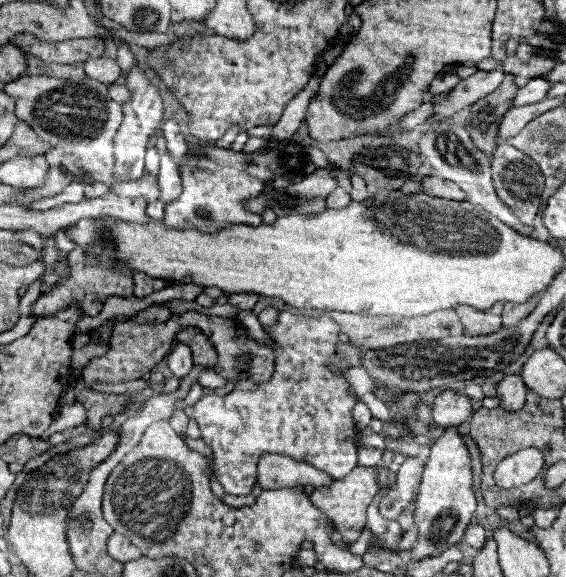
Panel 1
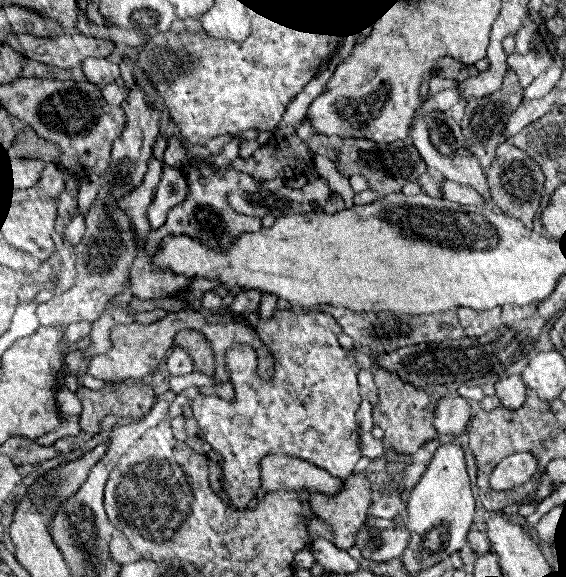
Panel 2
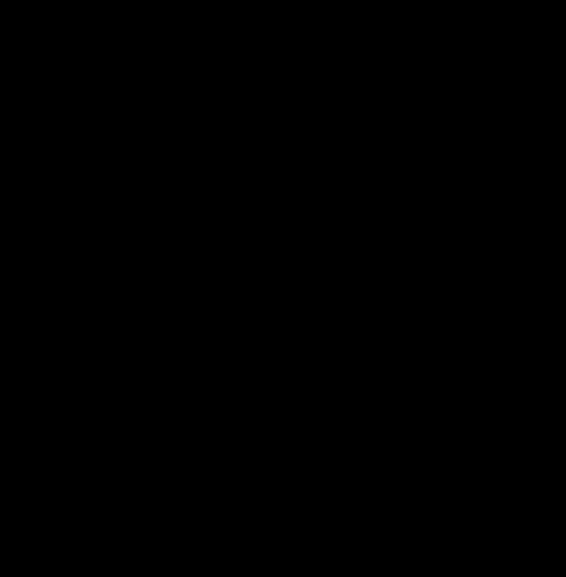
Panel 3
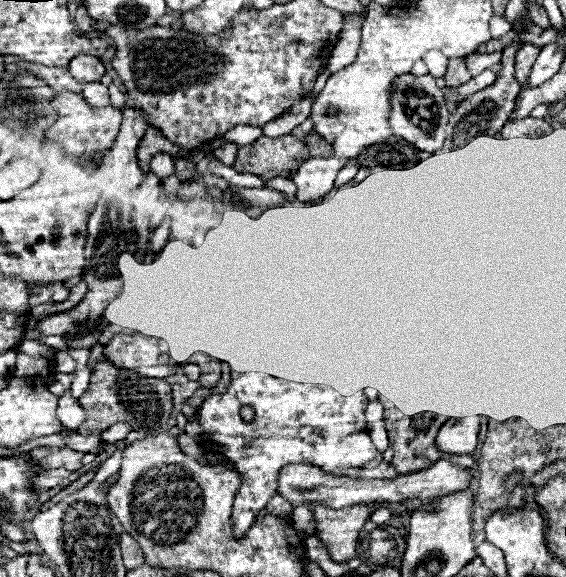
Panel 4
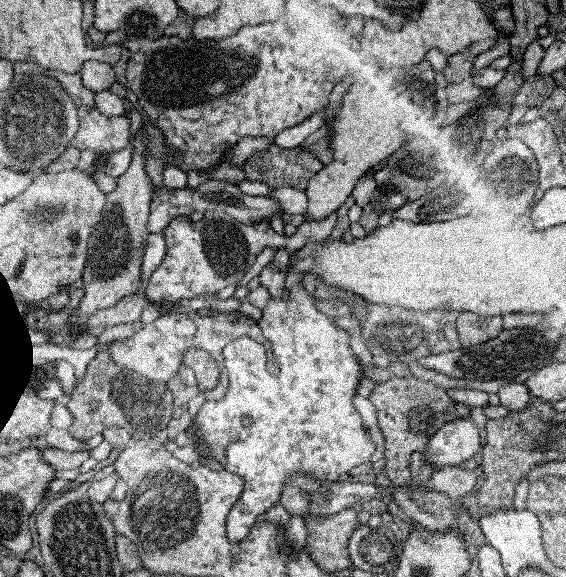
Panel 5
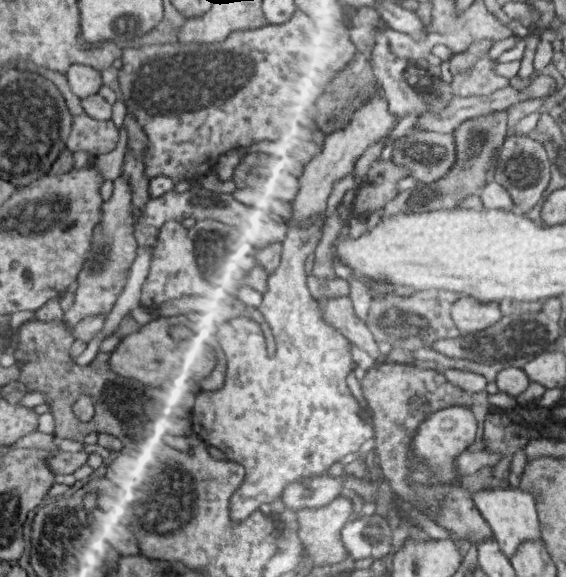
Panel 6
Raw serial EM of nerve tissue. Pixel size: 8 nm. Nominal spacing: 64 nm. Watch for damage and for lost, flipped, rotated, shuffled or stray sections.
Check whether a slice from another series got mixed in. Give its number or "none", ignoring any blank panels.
none

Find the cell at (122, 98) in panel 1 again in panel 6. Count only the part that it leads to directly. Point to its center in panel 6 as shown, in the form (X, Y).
(94, 106)

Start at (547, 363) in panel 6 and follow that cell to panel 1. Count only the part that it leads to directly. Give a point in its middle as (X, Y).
(546, 374)

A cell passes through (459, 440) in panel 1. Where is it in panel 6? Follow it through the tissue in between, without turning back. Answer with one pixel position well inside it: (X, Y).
(420, 566)

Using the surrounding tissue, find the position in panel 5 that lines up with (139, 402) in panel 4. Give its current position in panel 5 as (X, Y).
(136, 405)

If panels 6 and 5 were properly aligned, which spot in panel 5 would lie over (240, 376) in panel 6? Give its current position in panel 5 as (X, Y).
(241, 392)

